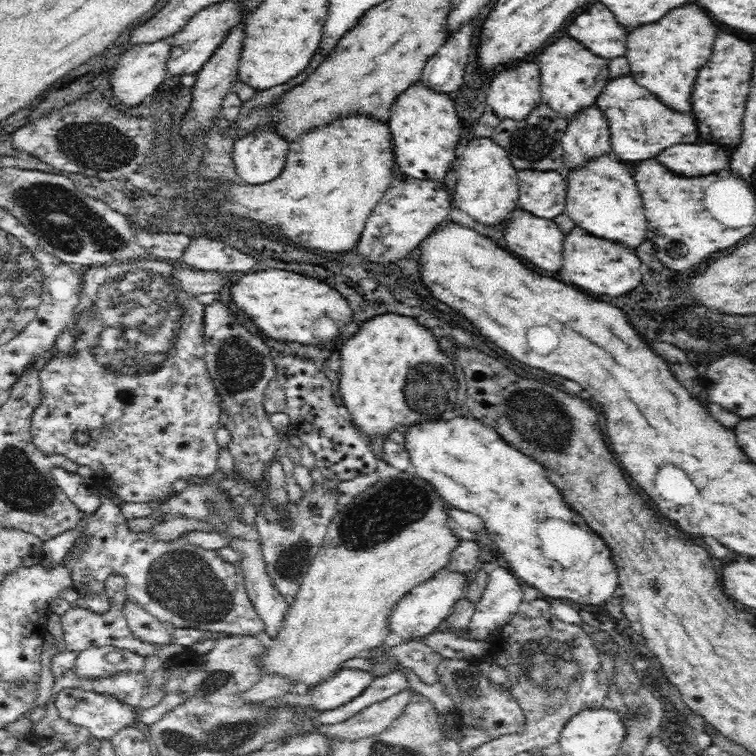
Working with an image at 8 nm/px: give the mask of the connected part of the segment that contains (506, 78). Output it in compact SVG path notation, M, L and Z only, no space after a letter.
M536 62L508 70L494 78L487 94L487 106L501 120L526 120L542 104Z

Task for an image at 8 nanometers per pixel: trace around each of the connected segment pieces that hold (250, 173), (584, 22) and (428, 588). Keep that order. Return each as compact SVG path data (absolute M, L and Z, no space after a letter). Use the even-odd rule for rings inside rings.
M258 134L236 141L233 162L238 178L246 184L266 184L285 170L288 143L274 134Z
M600 2L592 4L584 14L580 14L566 28L566 34L602 58L622 56L626 52L628 32L618 26L618 22Z
M447 568L440 569L430 578L414 586L408 594L405 594L398 601L390 618L390 630L402 638L415 640L419 636L441 627L444 618L450 614L454 604L465 596L468 584L470 584L470 578L466 572L448 571Z

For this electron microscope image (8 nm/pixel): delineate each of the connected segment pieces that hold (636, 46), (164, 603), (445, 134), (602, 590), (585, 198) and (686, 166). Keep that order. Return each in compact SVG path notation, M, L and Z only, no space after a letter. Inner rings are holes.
M684 6L680 10L674 10L674 14L668 14L666 18L662 18L662 22L654 26L634 30L628 38L626 52L636 82L648 88L666 108L692 116L692 122L701 135L710 134L710 128L696 118L692 108L692 94L698 70L702 70L702 66L708 62L712 54L710 46L714 38L716 26L712 24L712 20L700 8Z
M103 490L102 506L96 513L89 514L86 520L87 525L81 526L78 536L72 540L70 548L66 550L66 556L61 564L64 570L68 570L72 587L91 610L98 612L109 610L109 598L105 595L105 580L112 571L116 571L126 575L128 579L126 598L130 597L138 601L154 616L163 622L170 622L175 628L194 627L227 636L252 638L258 638L266 631L265 623L249 599L242 564L226 562L220 556L219 549L191 542L191 537L196 531L184 530L174 540L161 540L157 538L157 532L141 532L140 529L134 529L129 525L130 521L122 515L121 508L106 498L105 490Z
M422 84L412 86L394 104L392 120L390 120L390 136L396 142L394 160L406 176L420 178L420 180L432 180L428 176L434 176L440 180L448 176L448 172L452 172L456 164L456 158L458 158L456 146L460 142L460 122L454 114L452 99L444 94L434 94L426 90ZM426 140L428 144L418 144Z
M469 414L448 420L443 417L440 420L418 418L418 422L404 425L400 431L410 471L428 480L450 509L456 508L480 516L486 522L488 532L494 534L496 544L504 552L508 564L516 570L514 574L518 578L554 598L570 598L574 602L586 604L602 604L612 598L620 582L610 548L594 530L590 530L578 512L568 510L562 504L558 490L546 480L544 472L534 460L522 456L518 450L508 446L490 426L482 424L480 419Z
M598 158L594 162L588 162L582 170L578 170L578 174L570 174L566 179L566 212L574 220L576 228L592 236L618 242L628 250L638 248L646 240L646 216L642 200L638 188L634 186L632 174L624 164L610 158Z
M676 144L658 156L666 166L686 176L710 176L724 170L728 154L722 146L714 144Z

